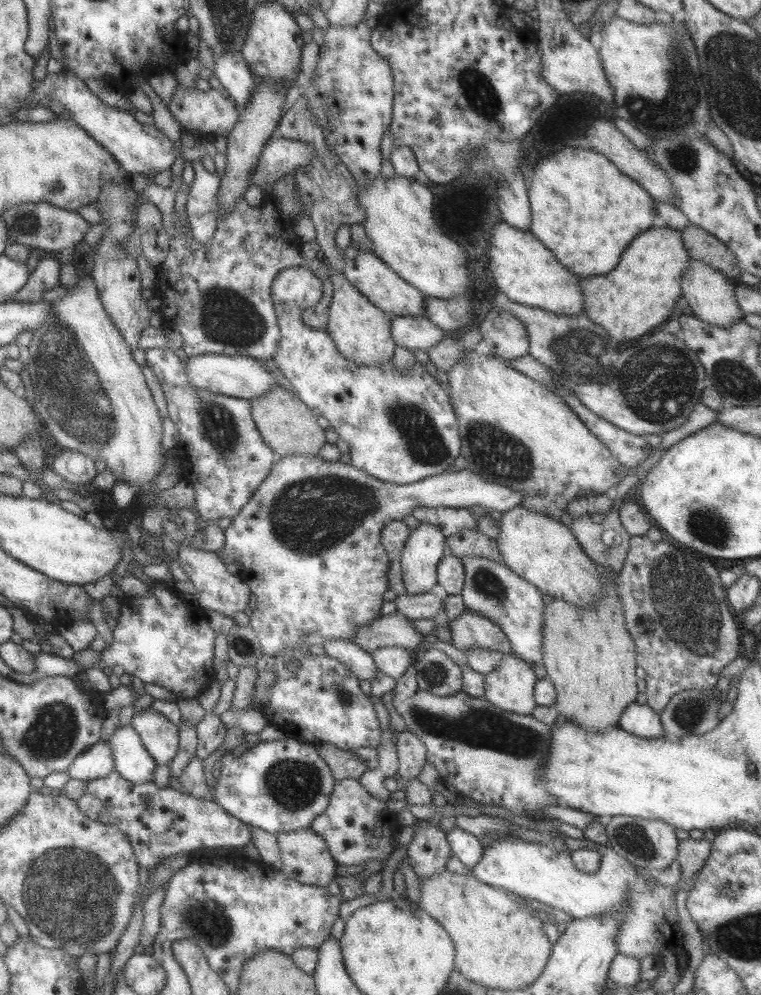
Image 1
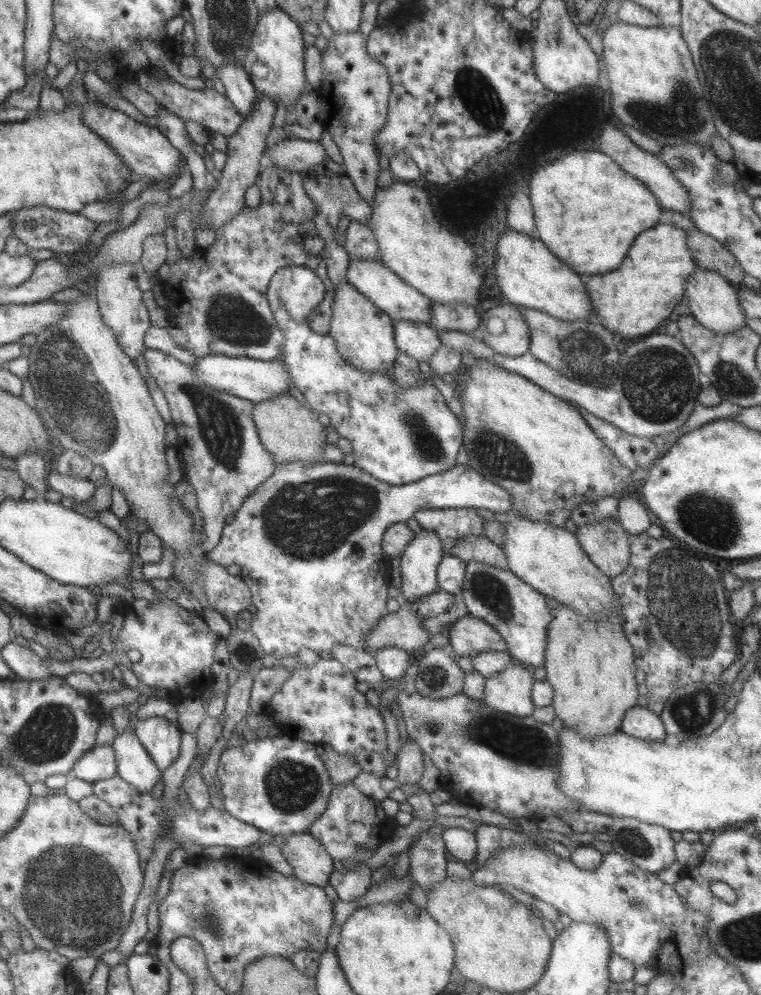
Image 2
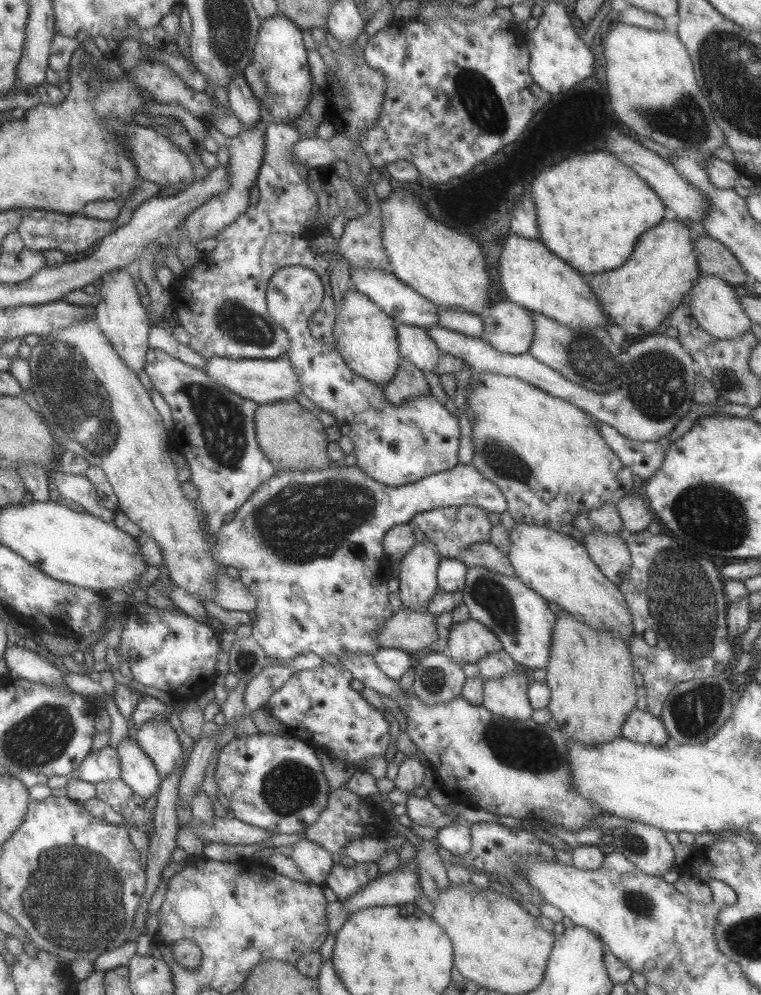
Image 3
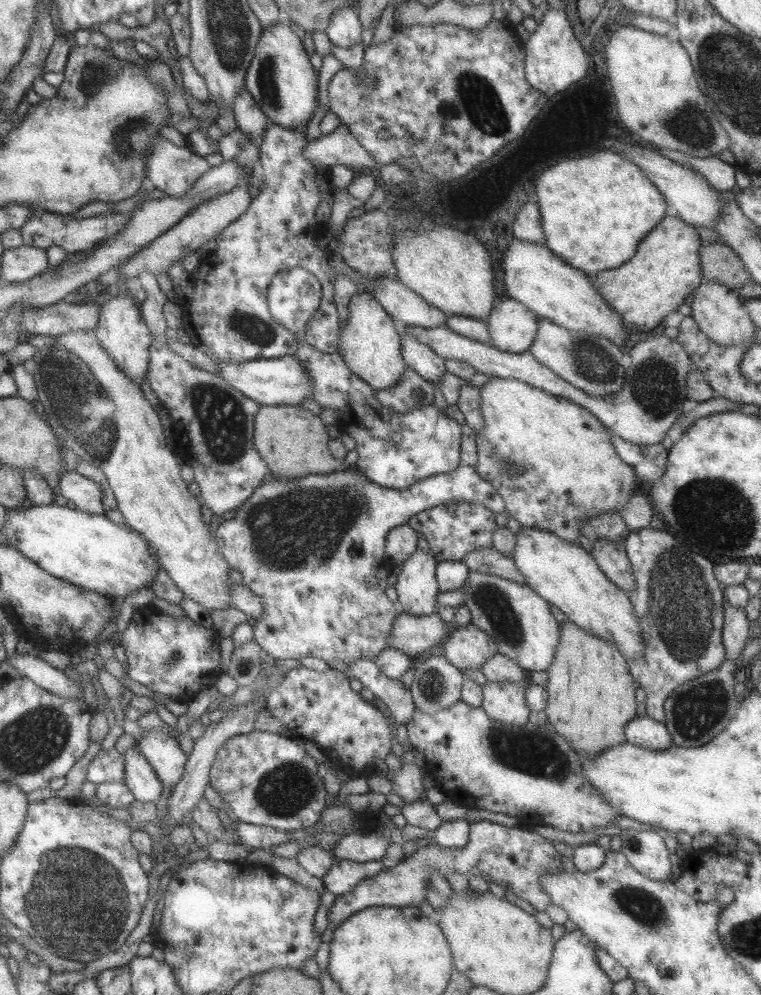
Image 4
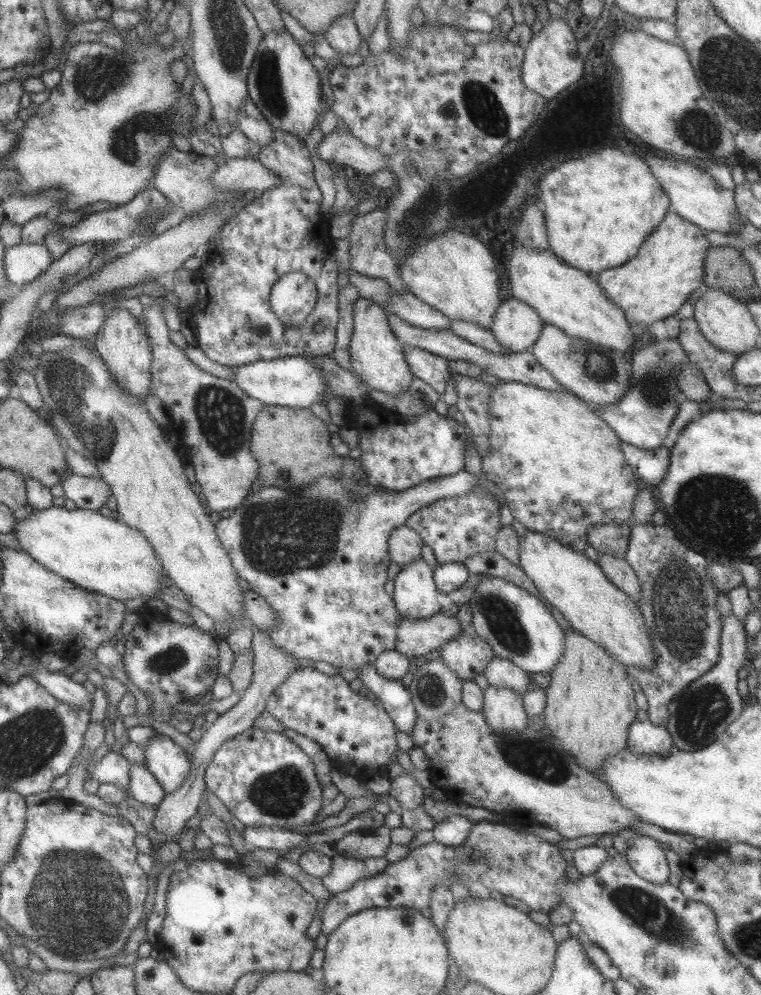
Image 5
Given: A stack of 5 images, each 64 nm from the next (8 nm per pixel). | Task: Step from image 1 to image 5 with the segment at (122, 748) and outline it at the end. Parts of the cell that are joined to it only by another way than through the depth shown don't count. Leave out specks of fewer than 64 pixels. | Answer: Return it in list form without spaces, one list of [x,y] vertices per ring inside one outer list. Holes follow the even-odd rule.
[[[144,763],[130,764],[127,791],[134,800],[153,807],[156,807],[165,796],[161,786]]]

